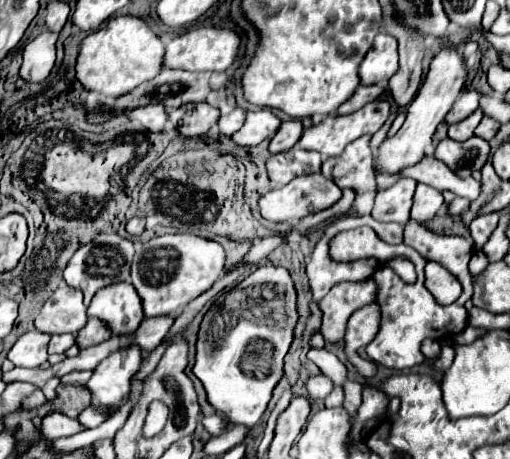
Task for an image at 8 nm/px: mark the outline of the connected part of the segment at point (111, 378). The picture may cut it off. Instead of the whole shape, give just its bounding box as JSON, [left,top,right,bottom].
[86,343,140,405]

